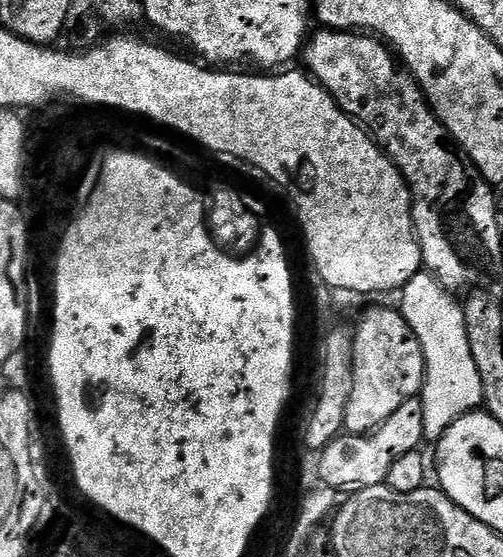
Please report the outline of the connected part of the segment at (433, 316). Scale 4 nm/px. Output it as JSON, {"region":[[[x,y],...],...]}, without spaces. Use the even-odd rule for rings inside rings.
{"region":[[[421,271],[405,283],[398,297],[397,308],[409,327],[413,327],[413,335],[417,335],[421,343],[427,364],[421,400],[425,411],[425,438],[435,443],[457,418],[483,405],[481,375],[477,371],[477,363],[473,363],[473,355],[467,349],[463,306],[452,290],[446,289],[432,273]]]}

